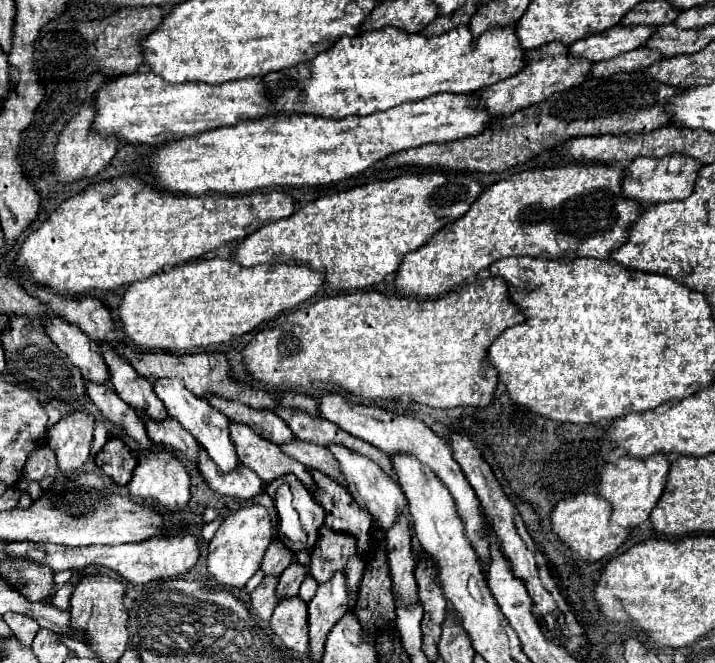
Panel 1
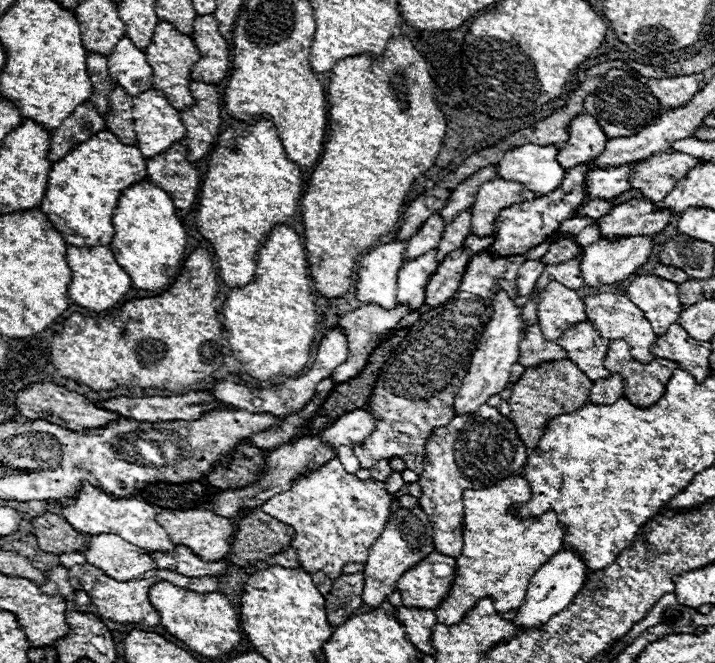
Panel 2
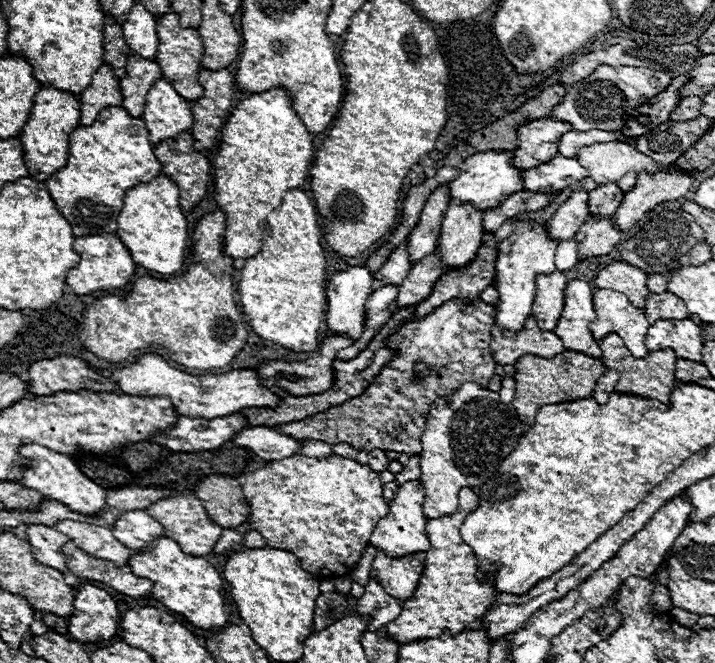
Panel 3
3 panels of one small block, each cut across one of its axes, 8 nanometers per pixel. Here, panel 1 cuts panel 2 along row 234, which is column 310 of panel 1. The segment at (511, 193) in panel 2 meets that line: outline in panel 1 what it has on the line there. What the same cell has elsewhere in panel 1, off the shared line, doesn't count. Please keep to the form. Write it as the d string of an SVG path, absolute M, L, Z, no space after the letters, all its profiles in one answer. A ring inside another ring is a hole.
M230 422L230 438L232 438L232 444L236 446L238 460L244 462L248 468L252 468L264 482L272 482L274 478L286 472L292 472L296 474L296 478L304 482L304 486L308 486L308 490L312 490L314 482L306 466L286 456L276 444L260 438L246 424Z

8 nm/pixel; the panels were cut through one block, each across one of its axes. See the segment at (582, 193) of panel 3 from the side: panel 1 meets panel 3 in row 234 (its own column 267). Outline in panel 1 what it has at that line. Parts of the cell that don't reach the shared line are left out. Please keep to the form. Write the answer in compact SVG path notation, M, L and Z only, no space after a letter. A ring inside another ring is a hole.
M274 540L274 542L268 546L260 568L262 568L266 574L280 576L280 574L286 570L286 566L290 566L292 560L294 560L292 550L288 550L288 546L284 546L280 540Z

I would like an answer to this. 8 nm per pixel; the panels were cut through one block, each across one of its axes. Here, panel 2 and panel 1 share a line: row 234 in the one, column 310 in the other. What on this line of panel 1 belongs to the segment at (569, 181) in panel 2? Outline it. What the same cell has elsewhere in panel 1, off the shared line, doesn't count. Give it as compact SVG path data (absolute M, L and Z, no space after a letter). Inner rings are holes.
M294 474L282 476L280 482L290 484L290 490L294 494L294 508L300 514L302 528L304 528L304 532L308 536L308 540L304 544L302 542L290 542L290 540L284 540L284 542L288 544L288 548L292 552L298 552L298 550L312 552L312 548L314 548L314 544L318 540L318 530L324 524L324 510L320 510L320 504L314 500L314 496L308 492L308 488Z

